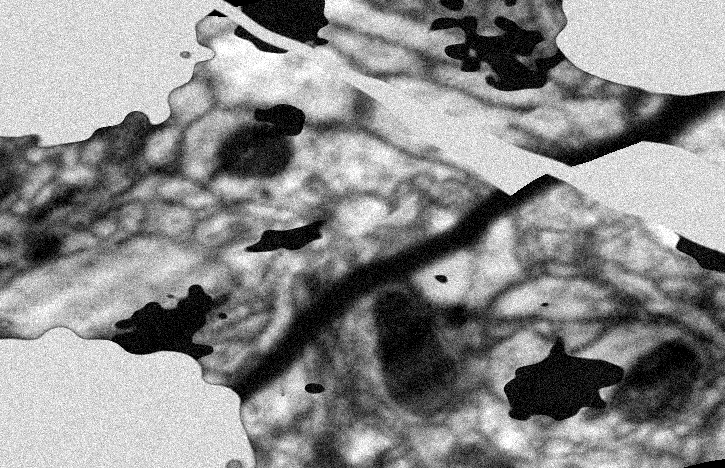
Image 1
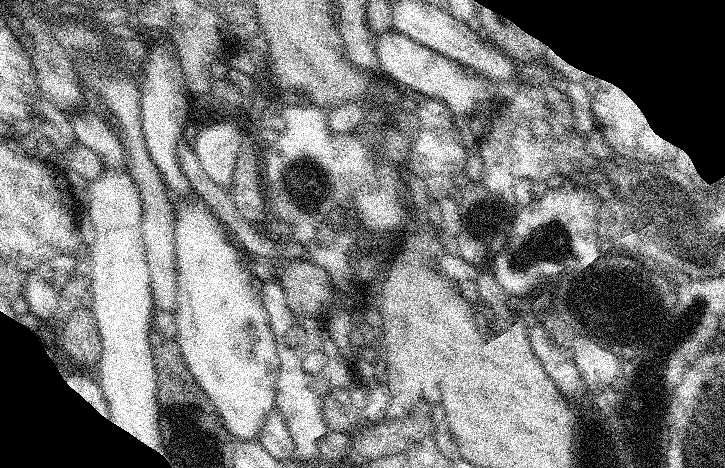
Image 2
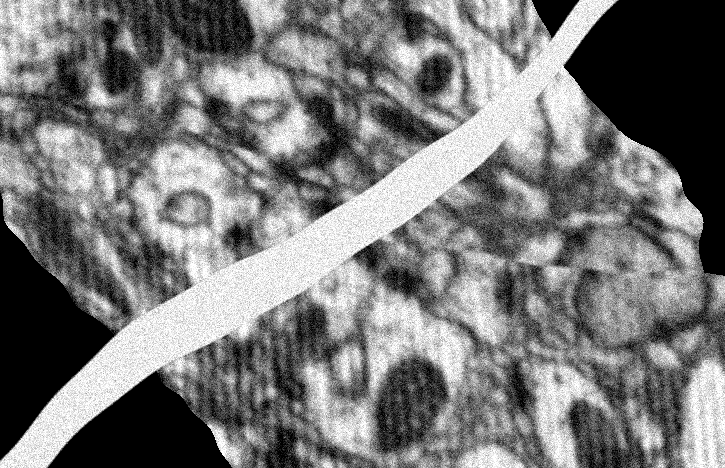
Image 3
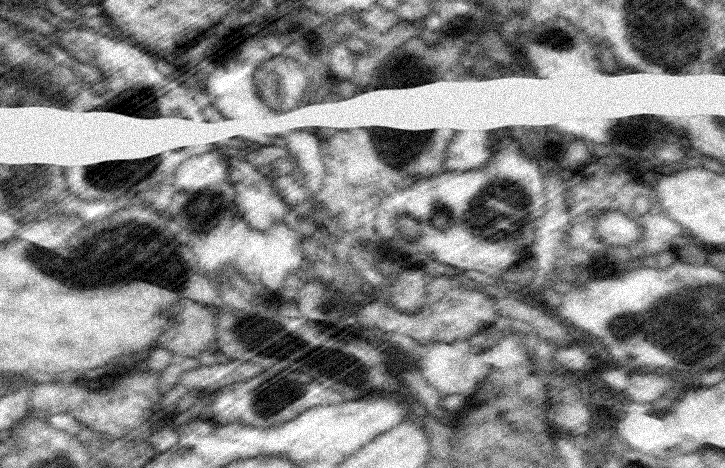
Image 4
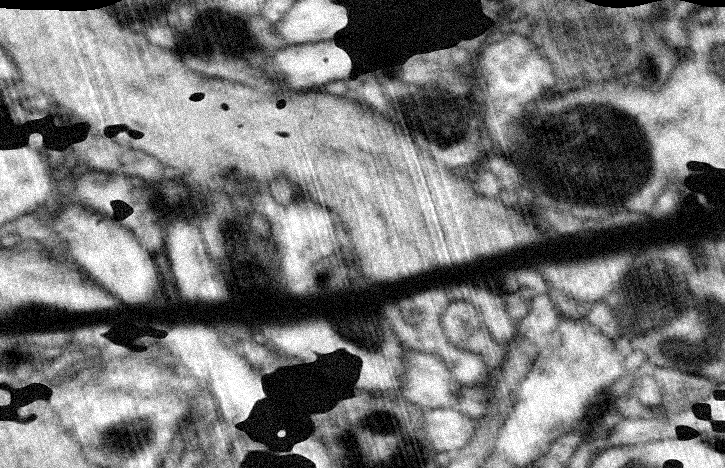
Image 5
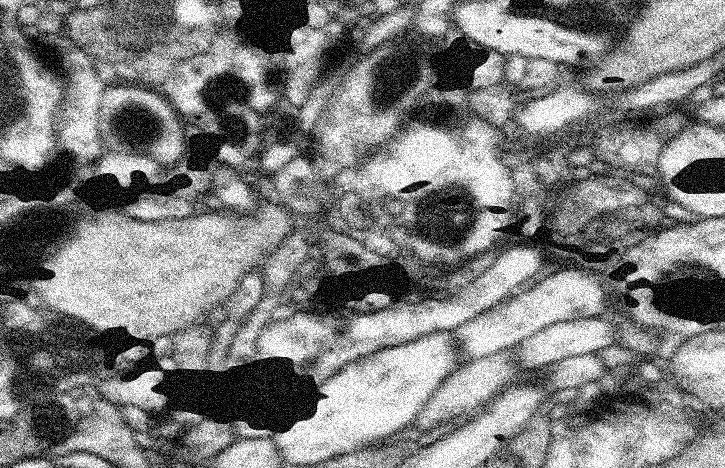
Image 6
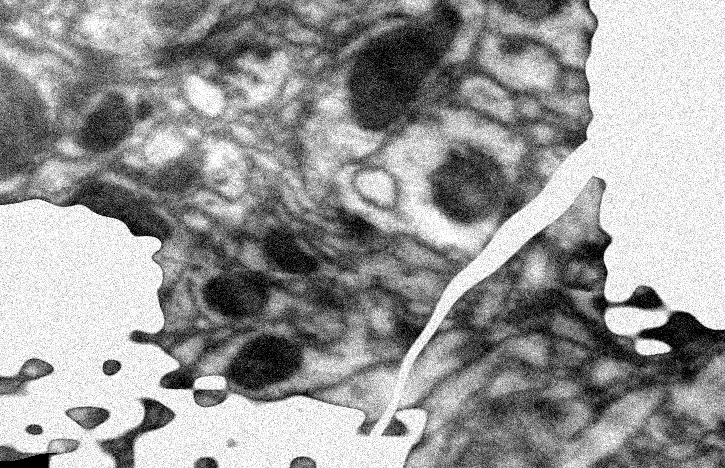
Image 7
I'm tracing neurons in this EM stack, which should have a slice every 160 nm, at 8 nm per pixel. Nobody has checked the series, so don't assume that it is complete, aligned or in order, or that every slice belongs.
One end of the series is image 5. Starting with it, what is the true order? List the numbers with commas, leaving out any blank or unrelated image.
5, 2, 6, 1, 7, 4, 3

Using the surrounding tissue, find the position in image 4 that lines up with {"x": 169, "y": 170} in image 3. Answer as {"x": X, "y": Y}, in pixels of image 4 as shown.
{"x": 237, "y": 88}

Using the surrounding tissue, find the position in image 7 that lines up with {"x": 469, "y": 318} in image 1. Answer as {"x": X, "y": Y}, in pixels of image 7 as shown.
{"x": 452, "y": 97}

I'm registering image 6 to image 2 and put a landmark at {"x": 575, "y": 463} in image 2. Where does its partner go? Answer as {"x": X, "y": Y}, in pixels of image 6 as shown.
{"x": 53, "y": 264}

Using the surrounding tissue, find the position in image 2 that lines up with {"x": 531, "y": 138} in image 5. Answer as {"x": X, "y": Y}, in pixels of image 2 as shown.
{"x": 548, "y": 277}

